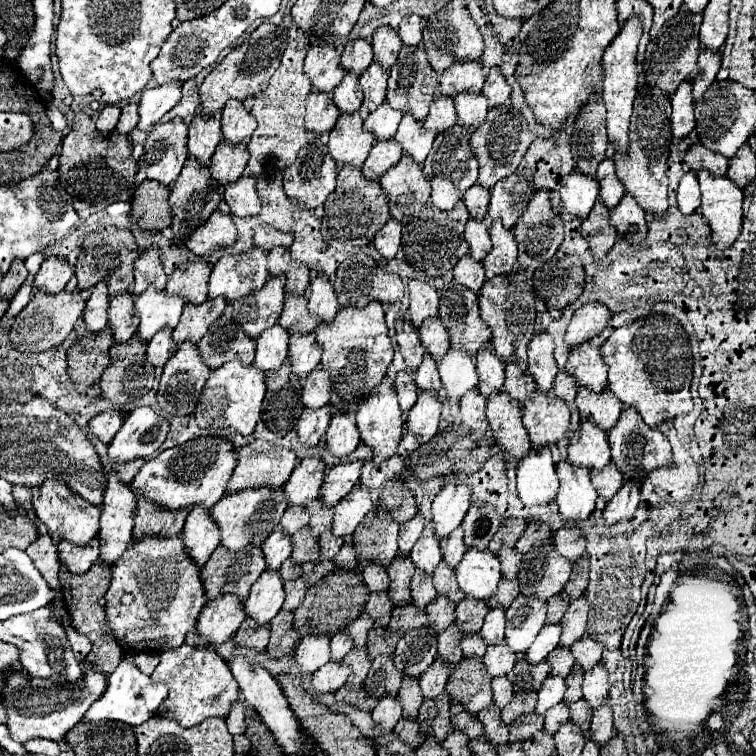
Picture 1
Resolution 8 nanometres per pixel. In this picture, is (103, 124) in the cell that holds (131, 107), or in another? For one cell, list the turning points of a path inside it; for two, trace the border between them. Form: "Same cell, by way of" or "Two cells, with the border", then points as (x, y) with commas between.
Two cells, with the border (114, 131), (114, 129), (117, 127), (117, 124), (119, 123), (119, 118), (121, 115), (120, 105)

